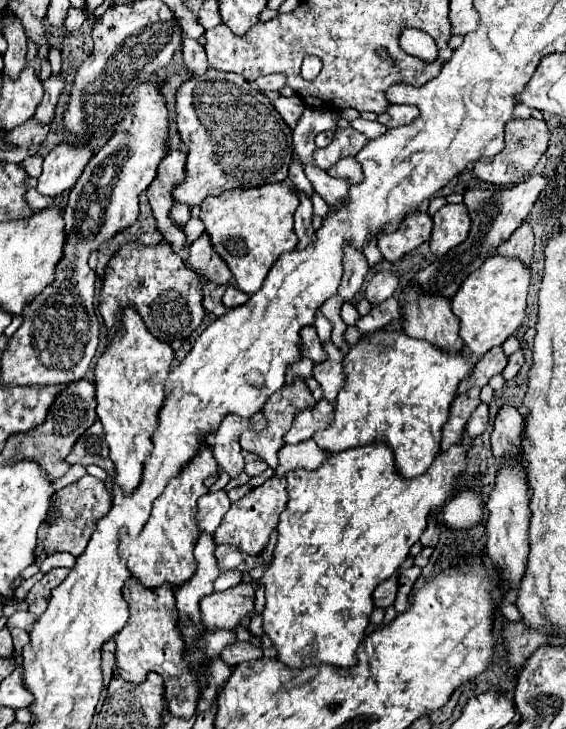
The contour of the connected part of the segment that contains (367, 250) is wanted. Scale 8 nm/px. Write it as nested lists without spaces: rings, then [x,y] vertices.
[[[368,237],[368,245],[364,245],[364,255],[372,267],[382,261],[382,253],[376,247],[376,237]]]

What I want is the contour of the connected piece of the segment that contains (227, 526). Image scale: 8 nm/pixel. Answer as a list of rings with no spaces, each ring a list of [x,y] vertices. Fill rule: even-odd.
[[[284,477],[268,479],[266,483],[262,483],[260,487],[254,487],[242,499],[232,503],[232,507],[228,509],[220,527],[214,533],[214,541],[218,545],[232,545],[248,555],[260,555],[270,541],[270,533],[278,527],[280,513],[286,509],[286,503],[288,503],[286,479]]]

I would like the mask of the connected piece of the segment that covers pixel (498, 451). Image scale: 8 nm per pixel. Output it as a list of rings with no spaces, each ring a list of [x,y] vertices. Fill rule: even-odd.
[[[510,405],[500,407],[496,421],[494,421],[492,437],[490,437],[492,453],[494,453],[496,461],[500,461],[502,455],[520,451],[522,429],[524,429],[524,417],[520,415],[520,411]]]

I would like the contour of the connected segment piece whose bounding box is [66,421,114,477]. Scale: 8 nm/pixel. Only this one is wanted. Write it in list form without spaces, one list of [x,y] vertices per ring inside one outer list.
[[[96,421],[72,447],[72,453],[66,457],[70,465],[98,465],[114,477],[114,465],[108,457],[108,443],[102,437],[100,421]]]

